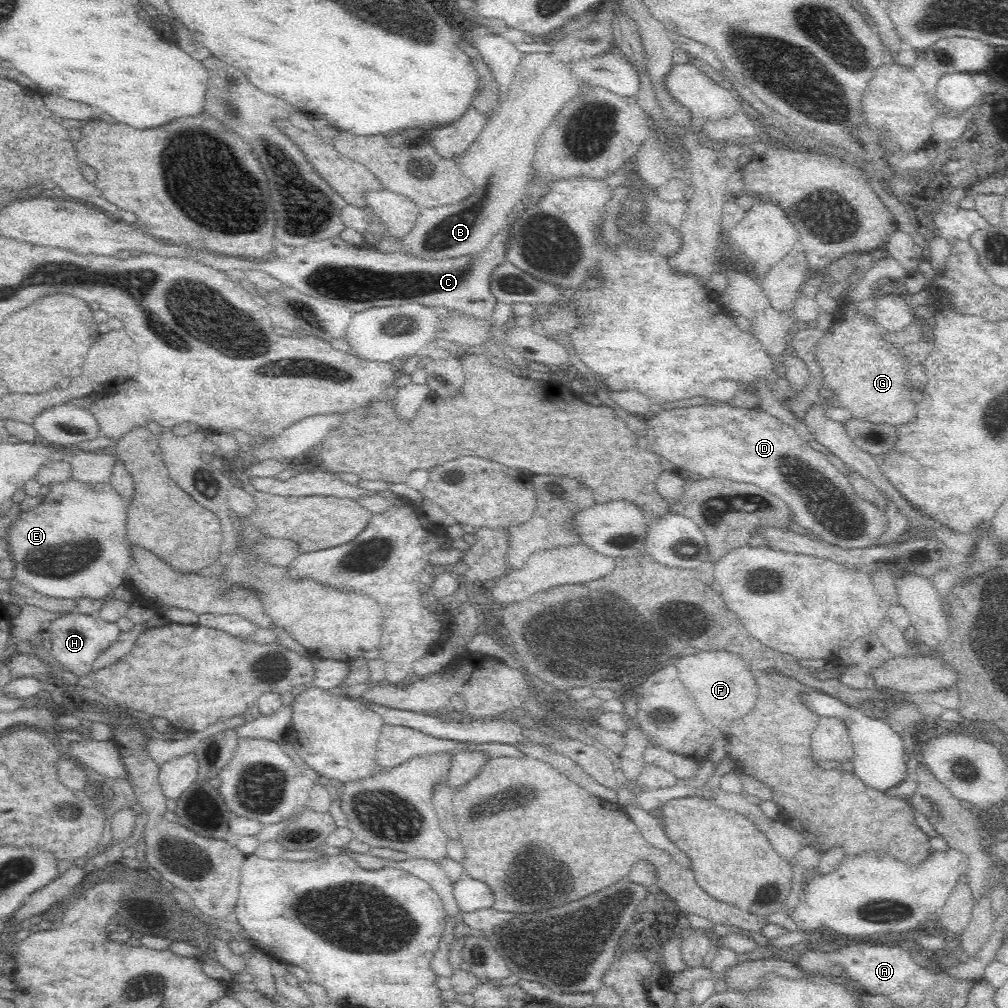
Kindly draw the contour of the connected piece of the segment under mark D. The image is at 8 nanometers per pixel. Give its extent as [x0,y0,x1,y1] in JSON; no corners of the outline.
[646,406,888,548]

